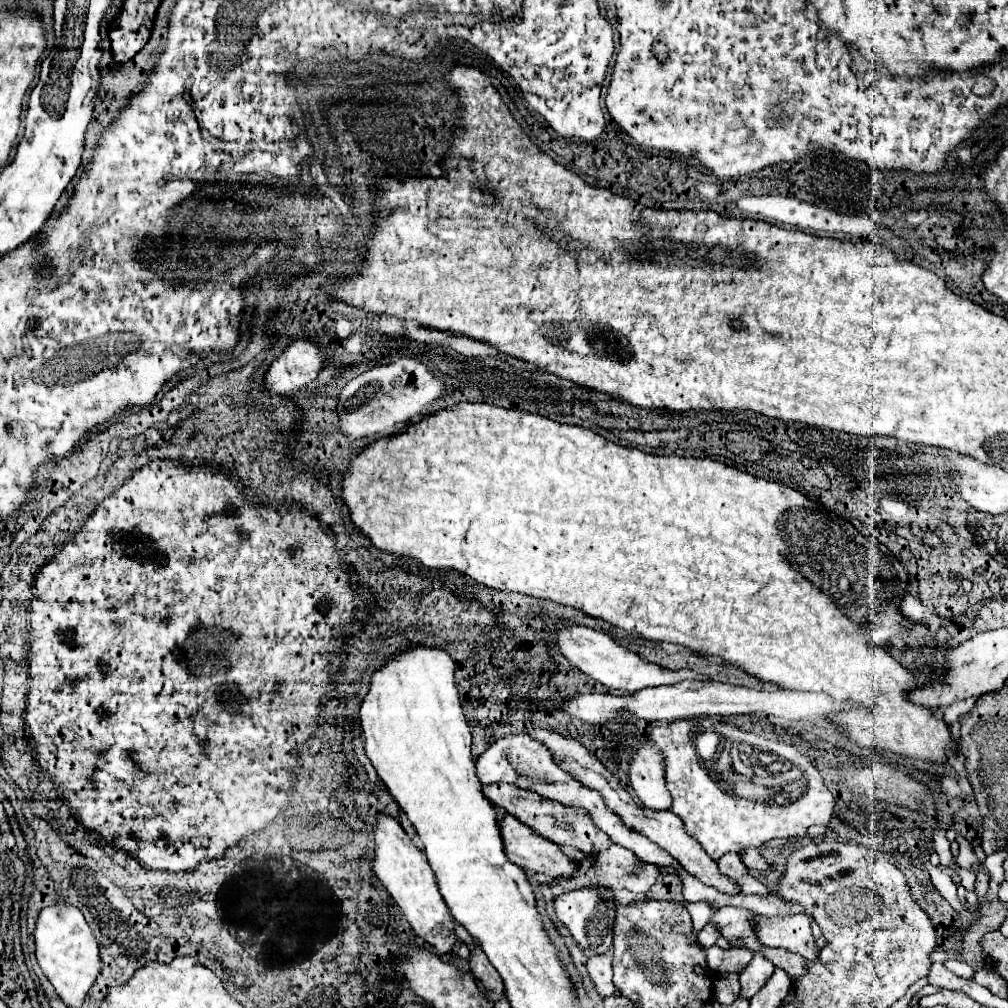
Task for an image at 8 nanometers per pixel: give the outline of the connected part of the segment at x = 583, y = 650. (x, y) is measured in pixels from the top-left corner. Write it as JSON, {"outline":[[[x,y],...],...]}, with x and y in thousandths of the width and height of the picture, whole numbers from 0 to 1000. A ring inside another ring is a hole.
{"outline":[[[563,615],[554,617],[554,625],[552,625],[552,639],[556,643],[556,647],[560,649],[560,653],[573,665],[577,665],[581,671],[597,677],[603,683],[611,683],[611,685],[621,685],[621,687],[631,687],[637,683],[645,683],[645,681],[659,681],[659,679],[671,679],[679,673],[683,675],[702,675],[687,665],[659,665],[651,659],[645,659],[641,655],[637,655],[633,649],[623,647],[621,643],[617,643],[615,639],[611,639],[603,629],[599,627],[591,627],[587,623],[575,621],[575,619],[567,619]]]}

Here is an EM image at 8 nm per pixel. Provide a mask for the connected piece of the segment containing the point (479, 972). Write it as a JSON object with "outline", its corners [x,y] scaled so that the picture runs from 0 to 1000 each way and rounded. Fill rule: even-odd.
{"outline":[[[472,938],[466,946],[466,964],[470,966],[470,970],[476,974],[476,978],[482,982],[484,990],[488,994],[492,994],[498,986],[498,970],[496,966],[490,962],[490,958],[484,954],[484,950],[480,948],[480,944],[476,942],[476,938]]]}

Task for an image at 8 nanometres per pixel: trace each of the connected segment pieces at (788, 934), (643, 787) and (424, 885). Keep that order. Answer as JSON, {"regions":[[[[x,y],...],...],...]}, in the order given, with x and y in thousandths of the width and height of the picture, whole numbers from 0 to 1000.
{"regions":[[[[800,907],[786,909],[750,909],[748,925],[756,938],[774,938],[792,944],[798,950],[810,952],[812,942],[804,923],[804,911]]],[[[643,732],[635,742],[629,744],[625,756],[625,778],[637,800],[647,804],[663,804],[665,788],[659,780],[659,748]]],[[[373,806],[371,810],[371,847],[367,853],[367,861],[373,867],[373,871],[379,875],[379,879],[387,885],[391,895],[397,899],[399,907],[407,915],[413,929],[421,931],[427,938],[431,938],[437,946],[442,946],[450,940],[452,929],[450,929],[450,917],[444,907],[444,899],[440,899],[440,893],[437,891],[433,871],[429,867],[429,861],[425,859],[425,853],[421,851],[421,845],[409,837],[405,827],[399,823],[395,813],[381,806]]]]}

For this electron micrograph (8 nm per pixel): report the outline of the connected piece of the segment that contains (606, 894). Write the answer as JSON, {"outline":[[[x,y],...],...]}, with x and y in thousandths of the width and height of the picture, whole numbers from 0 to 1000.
{"outline":[[[579,879],[563,887],[556,887],[550,891],[550,905],[579,942],[587,946],[599,946],[605,940],[609,929],[609,913],[611,913],[611,895],[609,895],[609,885],[605,881]]]}

